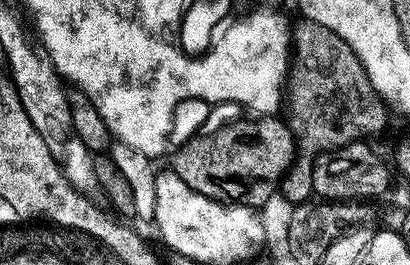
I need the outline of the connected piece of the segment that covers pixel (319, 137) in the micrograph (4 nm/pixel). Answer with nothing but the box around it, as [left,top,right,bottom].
[278,18,390,206]

